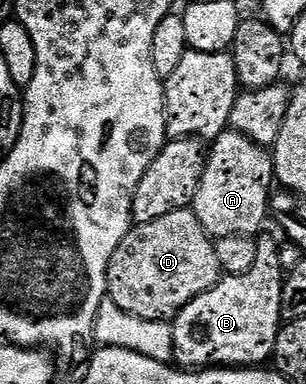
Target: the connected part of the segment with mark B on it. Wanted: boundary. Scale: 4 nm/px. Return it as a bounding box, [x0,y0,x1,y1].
[172,232,286,368]

